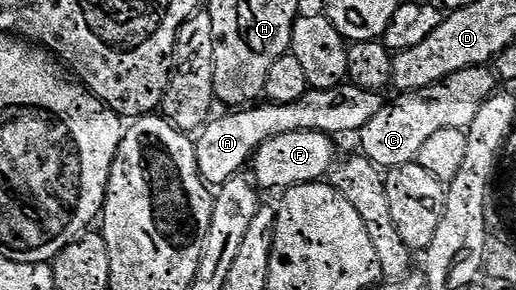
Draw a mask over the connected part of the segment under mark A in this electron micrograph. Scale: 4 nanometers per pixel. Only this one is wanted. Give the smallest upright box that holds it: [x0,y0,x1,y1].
[194,85,384,185]

